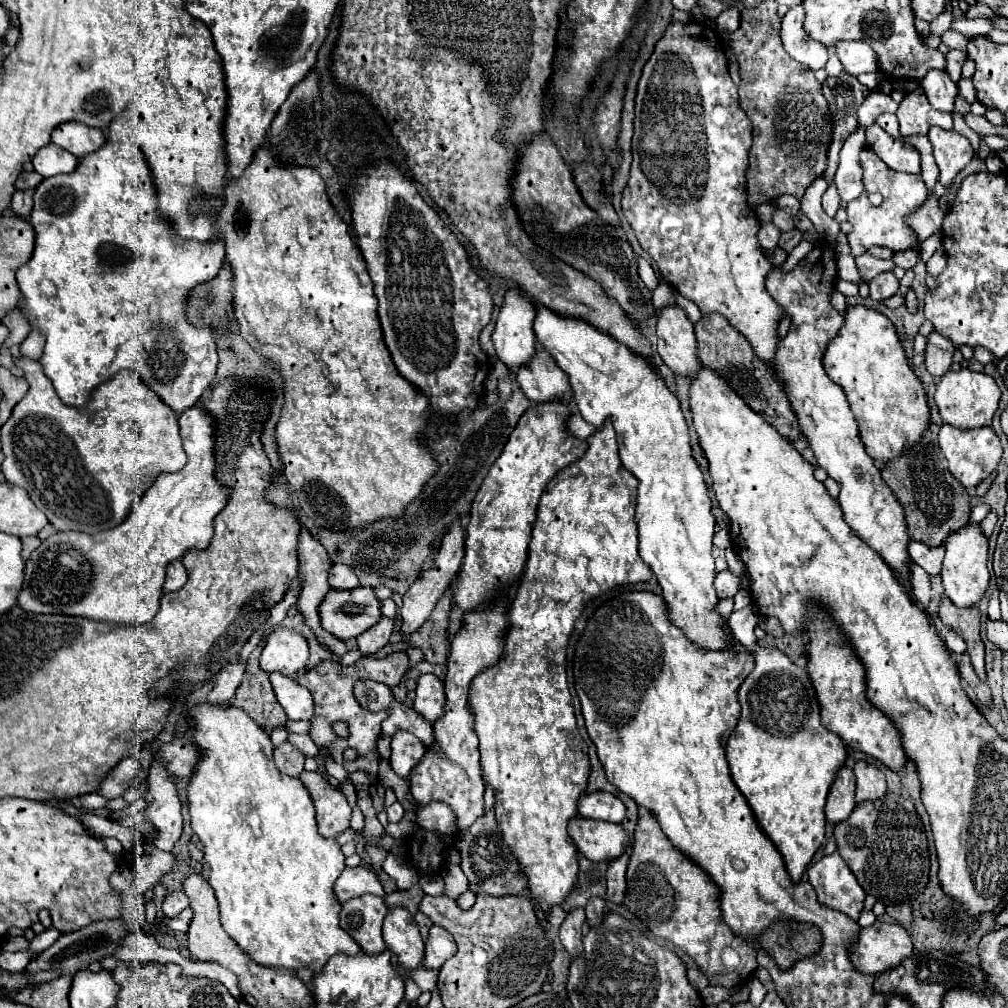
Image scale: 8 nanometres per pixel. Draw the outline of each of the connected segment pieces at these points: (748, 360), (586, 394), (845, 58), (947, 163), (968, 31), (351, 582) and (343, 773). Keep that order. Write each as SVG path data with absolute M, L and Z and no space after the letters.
M718 313L704 315L696 323L696 337L698 337L698 357L700 357L702 365L718 371L730 383L730 387L740 397L744 397L744 401L756 413L762 415L762 419L766 423L776 427L776 431L782 437L792 439L792 441L798 439L798 435L800 435L798 421L796 421L796 415L786 401L786 393L784 393L780 381L776 381L776 377L770 373L770 369L766 365L762 365L762 361L754 355L746 337L742 333L738 333L732 325L728 325L728 321Z
M538 305L538 315L536 315L536 321L534 321L534 333L536 333L536 339L538 343L556 359L556 363L560 365L562 371L566 371L568 379L570 379L570 385L572 385L572 391L576 395L576 405L578 405L578 411L580 415L592 423L594 427L600 427L604 423L604 419L610 415L612 417L612 423L614 423L614 431L618 435L618 449L620 449L620 459L622 459L622 465L640 481L638 485L638 505L636 505L636 523L638 523L638 539L640 539L640 557L648 563L648 567L652 569L652 573L656 575L660 587L662 587L662 595L664 595L664 603L668 607L668 619L670 623L678 625L678 629L684 631L684 635L698 647L698 649L706 649L706 651L722 651L730 645L728 637L730 637L730 631L728 631L728 619L722 617L716 607L718 607L718 595L716 595L716 589L714 589L714 577L716 577L716 569L714 569L714 557L712 557L712 537L714 537L714 527L716 527L716 521L714 521L714 515L710 511L710 495L708 495L708 487L704 483L704 477L702 477L702 471L698 469L698 463L694 461L692 457L692 449L690 449L690 435L688 435L688 427L686 427L686 421L684 421L684 415L680 411L680 405L678 405L678 399L674 393L670 393L670 389L664 385L662 377L650 367L650 363L642 357L638 357L636 353L630 353L630 349L624 349L624 345L618 345L618 341L614 341L610 335L602 335L598 333L598 329L592 329L590 325L586 325L584 321L580 319L564 319L564 317L558 317L554 311Z
M838 41L838 45L834 45L834 51L842 61L846 73L854 77L858 77L860 73L878 71L876 53L864 41Z
M932 127L928 137L934 147L936 165L940 169L938 181L944 187L948 187L952 183L952 179L956 177L956 173L972 161L972 145L960 133L944 131L940 127Z
M956 19L952 23L952 29L964 33L966 37L978 37L978 35L988 35L994 27L990 27L990 23L984 19Z
M334 563L330 569L330 587L334 589L354 589L358 587L358 577L356 573L342 563Z
M324 759L324 763L329 775L336 778L339 782L350 780L350 774L342 765L339 765L338 763L330 759Z

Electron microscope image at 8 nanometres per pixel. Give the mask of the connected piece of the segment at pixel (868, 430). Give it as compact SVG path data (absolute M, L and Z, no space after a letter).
M864 305L848 307L844 313L844 327L826 347L824 369L828 377L844 389L858 421L866 453L878 465L896 459L924 435L930 419L926 393L908 365L894 323L886 315Z

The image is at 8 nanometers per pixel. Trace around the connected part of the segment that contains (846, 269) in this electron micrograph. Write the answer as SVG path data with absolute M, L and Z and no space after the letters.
M838 253L834 259L836 259L836 265L838 265L838 275L840 275L840 279L844 279L844 281L852 281L852 283L860 283L860 281L862 281L860 275L858 275L854 257Z

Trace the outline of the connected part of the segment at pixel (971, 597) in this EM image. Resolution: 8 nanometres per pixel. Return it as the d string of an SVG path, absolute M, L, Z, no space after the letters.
M968 523L962 529L950 533L948 539L944 541L944 547L946 547L946 557L944 557L942 573L940 573L944 593L958 607L970 607L978 603L984 591L988 589L988 579L990 579L988 565L986 565L988 563L988 537L982 533L978 523Z

